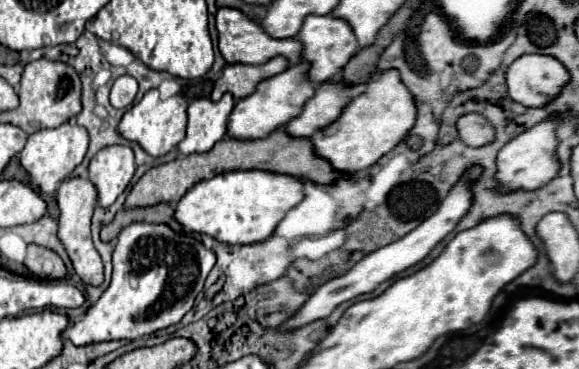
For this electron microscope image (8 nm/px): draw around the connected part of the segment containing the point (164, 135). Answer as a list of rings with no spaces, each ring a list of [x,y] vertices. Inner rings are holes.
[[[150,89],[132,109],[128,109],[118,125],[118,131],[122,137],[126,137],[128,141],[134,141],[138,145],[142,145],[142,149],[146,153],[150,153],[152,157],[160,157],[170,153],[186,135],[186,115],[188,109],[188,101],[184,95],[174,95],[166,101],[160,99],[158,89]]]

